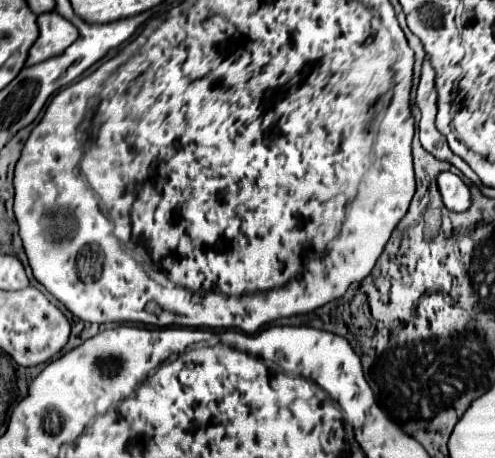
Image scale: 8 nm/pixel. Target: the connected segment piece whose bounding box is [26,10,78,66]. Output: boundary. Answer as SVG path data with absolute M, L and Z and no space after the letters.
M54 10L40 14L38 24L40 36L36 38L36 44L32 44L28 52L28 66L62 54L78 38L78 28Z

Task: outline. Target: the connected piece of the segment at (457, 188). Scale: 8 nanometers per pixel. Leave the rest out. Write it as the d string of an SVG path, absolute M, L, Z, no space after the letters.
M442 172L438 176L438 188L442 192L442 200L448 210L466 212L470 208L470 204L472 204L470 188L462 182L460 176L450 174L450 172Z

